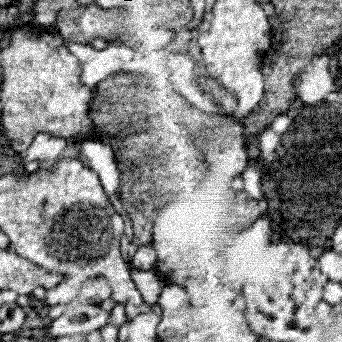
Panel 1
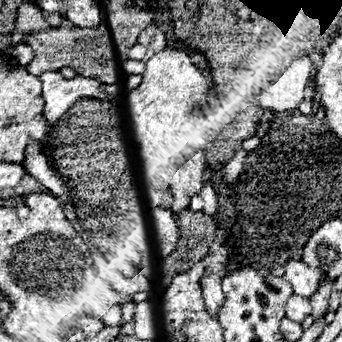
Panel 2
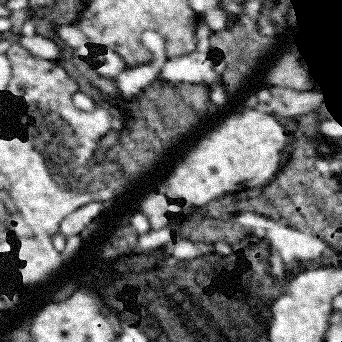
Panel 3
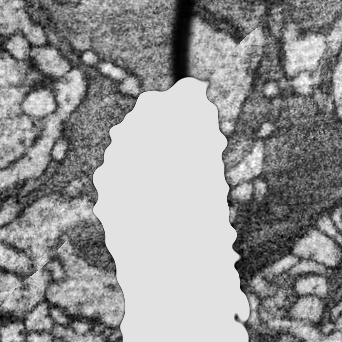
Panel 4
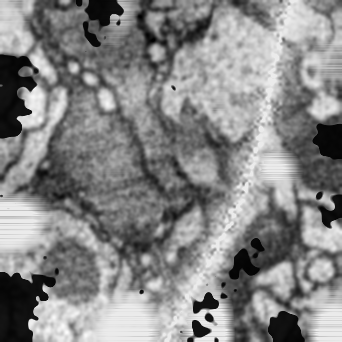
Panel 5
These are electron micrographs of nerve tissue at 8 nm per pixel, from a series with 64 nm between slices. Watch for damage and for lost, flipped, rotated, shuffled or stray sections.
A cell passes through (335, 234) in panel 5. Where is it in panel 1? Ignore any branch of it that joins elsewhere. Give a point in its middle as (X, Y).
(338, 268)

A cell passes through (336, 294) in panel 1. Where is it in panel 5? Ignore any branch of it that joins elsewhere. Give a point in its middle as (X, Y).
(322, 270)

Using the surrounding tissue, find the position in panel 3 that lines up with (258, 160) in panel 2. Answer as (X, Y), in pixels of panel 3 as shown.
(215, 266)

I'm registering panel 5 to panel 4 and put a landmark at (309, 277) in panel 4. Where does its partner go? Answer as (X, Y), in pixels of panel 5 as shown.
(324, 264)

